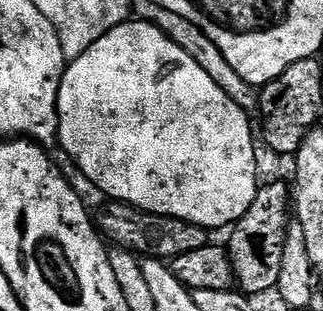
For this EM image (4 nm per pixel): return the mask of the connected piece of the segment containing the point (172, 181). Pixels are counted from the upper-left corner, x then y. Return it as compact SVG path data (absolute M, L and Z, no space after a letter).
M130 18L127 19L126 23L117 24L115 28L108 30L96 42L92 42L92 46L88 46L88 50L84 50L84 54L80 54L80 58L76 58L67 63L66 73L62 76L60 90L58 91L58 105L56 107L56 123L58 125L57 143L59 145L62 144L63 150L74 159L75 166L78 167L79 170L82 171L104 195L106 195L106 198L109 198L111 201L120 204L130 204L134 208L139 208L145 212L151 212L152 214L167 216L168 218L180 218L184 222L192 222L196 226L200 226L207 230L213 230L213 228L223 228L223 230L226 230L237 224L240 218L244 218L244 214L248 214L248 210L252 206L252 202L256 198L256 194L260 187L260 179L258 180L258 160L254 157L254 136L250 133L250 120L246 116L249 116L247 109L239 108L236 102L232 102L228 98L228 94L224 94L224 90L220 90L220 86L216 86L216 82L212 82L212 78L208 78L207 72L201 68L200 62L196 62L196 58L191 58L184 50L180 50L180 46L176 46L176 42L172 42L172 38L168 38L156 26L152 26L148 23L147 20Z

